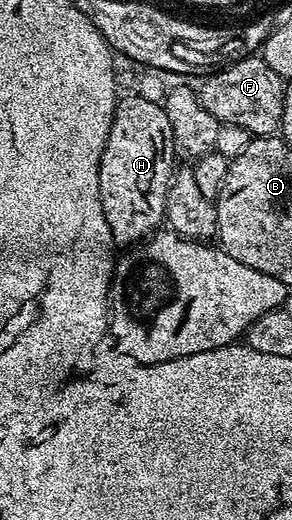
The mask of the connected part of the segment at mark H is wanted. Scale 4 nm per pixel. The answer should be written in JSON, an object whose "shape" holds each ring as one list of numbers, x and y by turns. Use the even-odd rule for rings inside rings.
{"shape":[[132,95,116,105,110,133,100,158,100,210,110,225,113,244,136,245,147,240,165,222,166,193,172,182,174,140,170,117,152,99]]}

